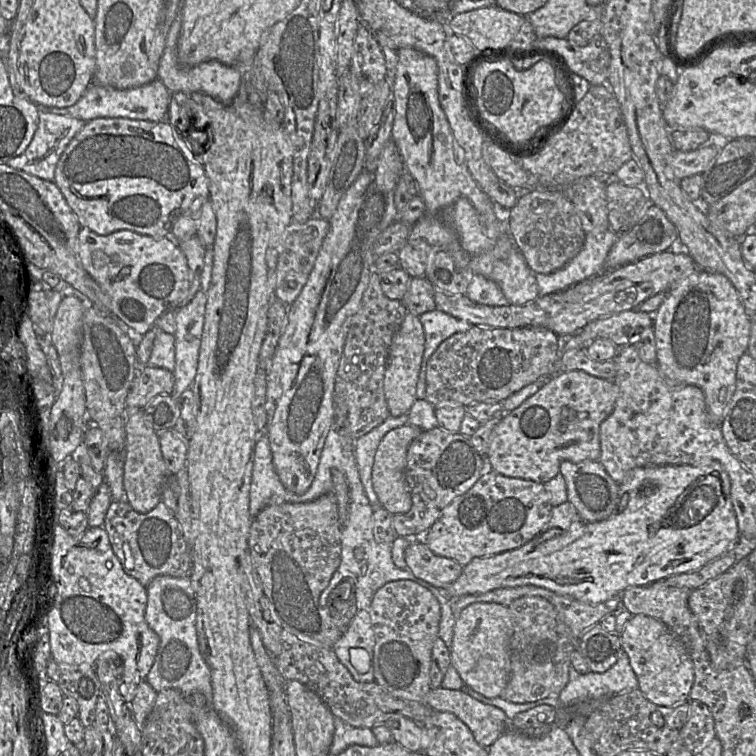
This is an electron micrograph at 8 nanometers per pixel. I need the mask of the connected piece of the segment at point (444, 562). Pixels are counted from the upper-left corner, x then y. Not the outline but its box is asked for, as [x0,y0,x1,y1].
[405,540,463,589]

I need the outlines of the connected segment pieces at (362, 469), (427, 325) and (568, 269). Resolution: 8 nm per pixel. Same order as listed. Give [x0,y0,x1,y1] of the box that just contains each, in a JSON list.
[[354,413,407,507],[416,309,473,398],[535,229,617,295]]

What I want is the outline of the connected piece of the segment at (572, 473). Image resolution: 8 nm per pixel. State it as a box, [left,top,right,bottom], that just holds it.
[559,461,620,522]

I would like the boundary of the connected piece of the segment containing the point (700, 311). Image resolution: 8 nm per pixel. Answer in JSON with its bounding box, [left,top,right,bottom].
[653,269,751,424]

